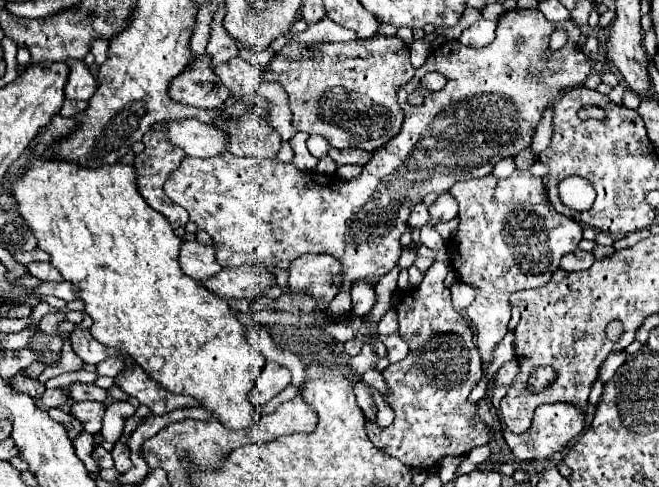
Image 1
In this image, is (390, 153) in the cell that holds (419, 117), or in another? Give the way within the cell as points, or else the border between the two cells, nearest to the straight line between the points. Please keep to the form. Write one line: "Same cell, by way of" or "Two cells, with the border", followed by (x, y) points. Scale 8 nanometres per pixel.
Same cell, by way of (397, 141)

